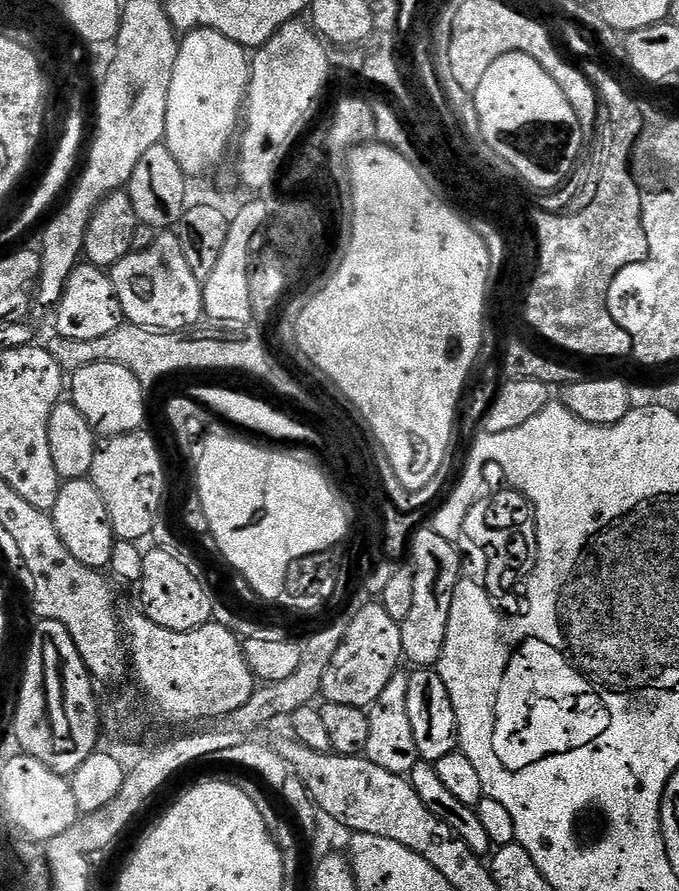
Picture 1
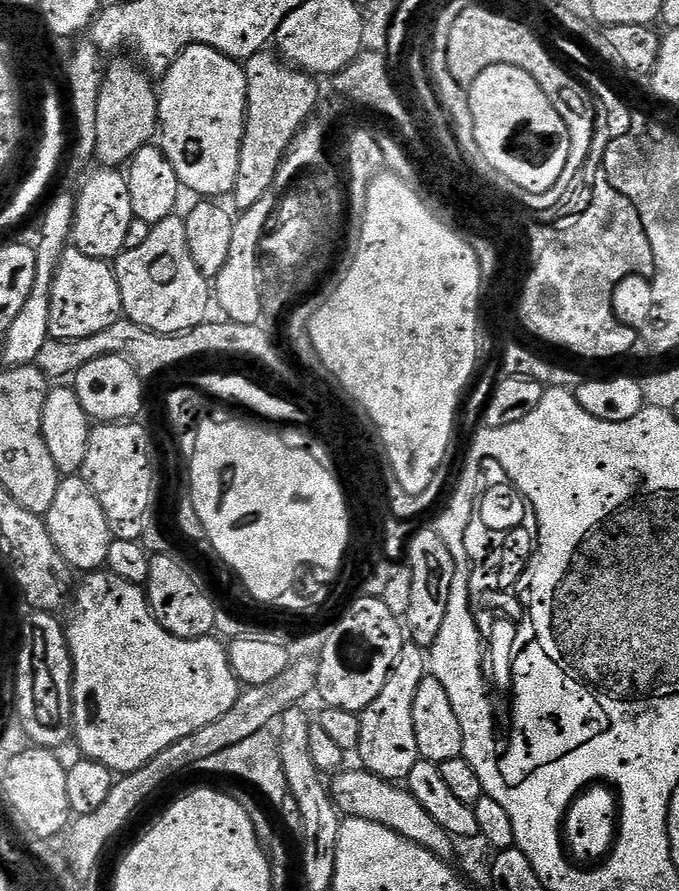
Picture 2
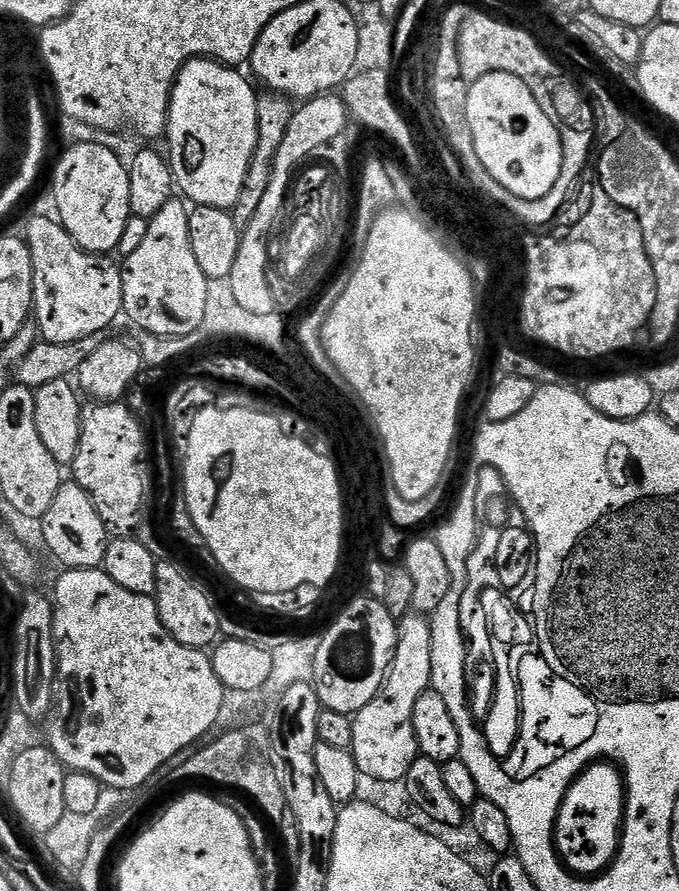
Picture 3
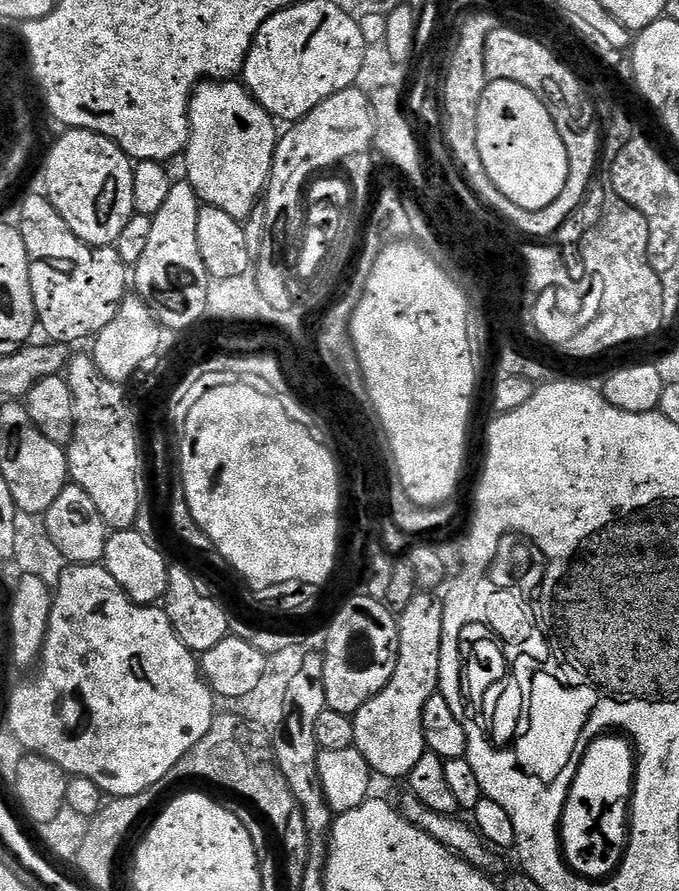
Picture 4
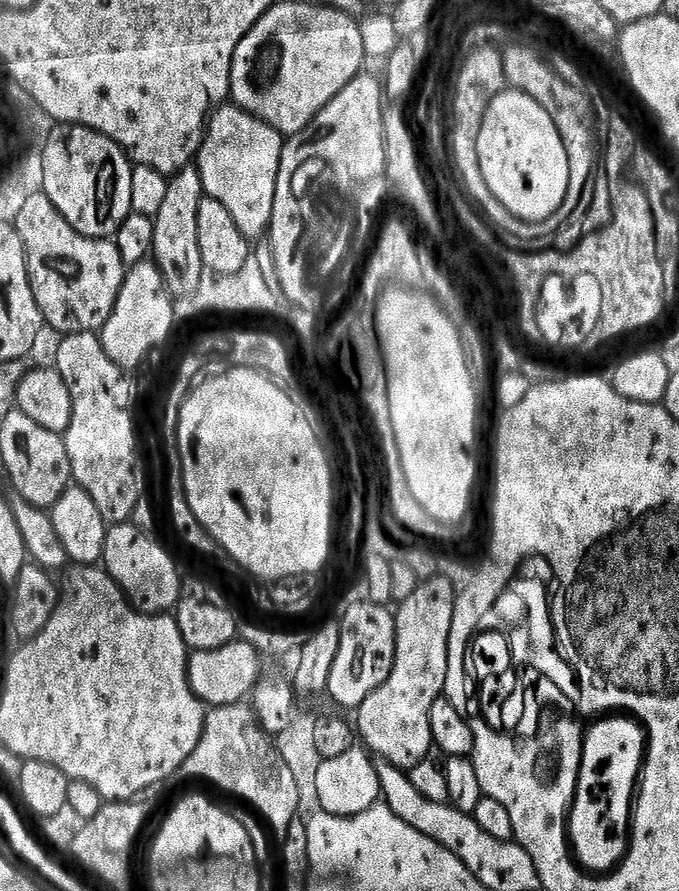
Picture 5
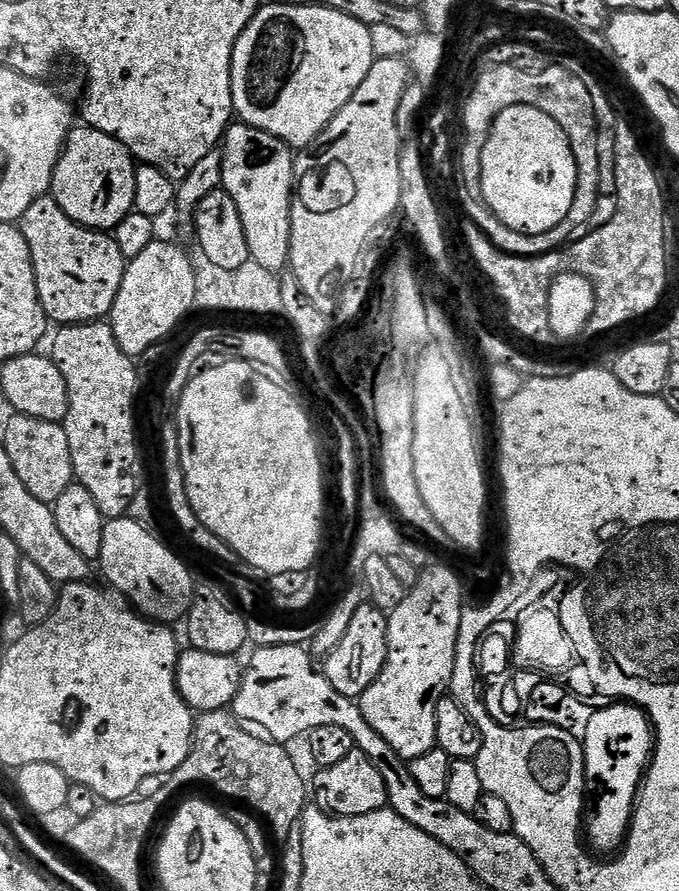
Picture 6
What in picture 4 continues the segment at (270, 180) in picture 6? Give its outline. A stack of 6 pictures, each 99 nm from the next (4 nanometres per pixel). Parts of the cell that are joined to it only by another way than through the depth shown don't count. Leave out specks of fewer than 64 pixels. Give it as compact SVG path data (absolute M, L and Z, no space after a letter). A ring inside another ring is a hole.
M235 79L205 80L204 83L196 85L192 90L192 101L188 103L188 121L190 122L190 134L188 135L188 144L182 153L185 172L183 172L183 175L186 177L188 185L196 192L196 197L204 204L214 206L218 210L223 210L226 214L230 214L230 218L234 218L235 220L241 222L247 220L251 212L257 211L258 205L261 203L262 197L265 195L268 187L268 179L271 178L273 173L272 164L276 160L276 145L278 143L278 132L276 136L277 121L248 93L243 83L237 82Z

